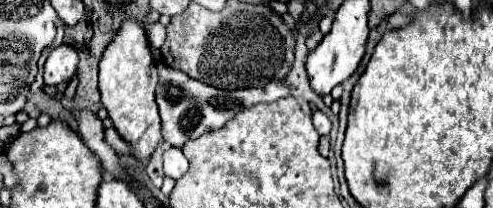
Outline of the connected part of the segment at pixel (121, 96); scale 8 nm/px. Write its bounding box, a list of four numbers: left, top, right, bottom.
[98,18,162,162]

